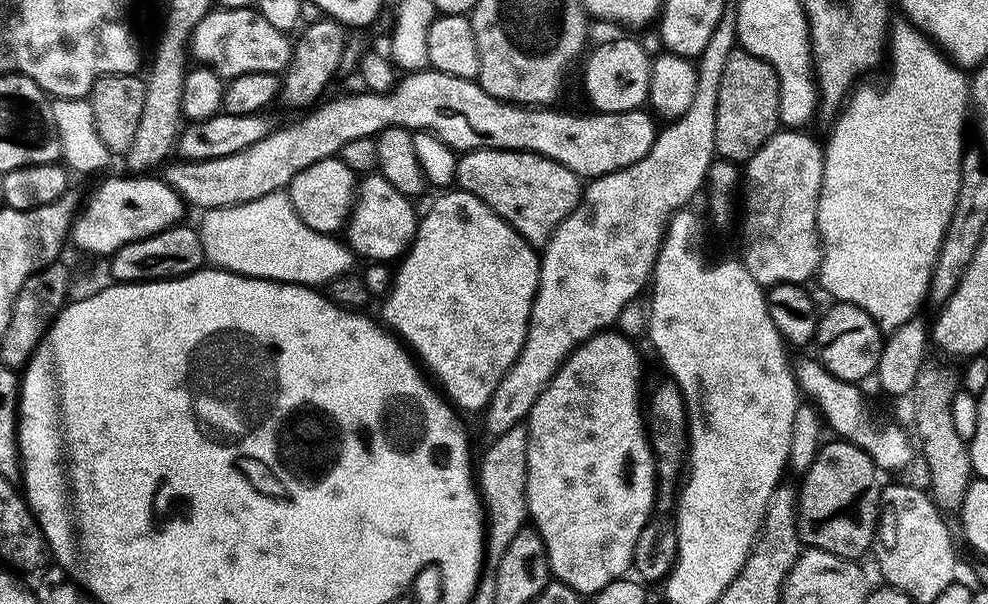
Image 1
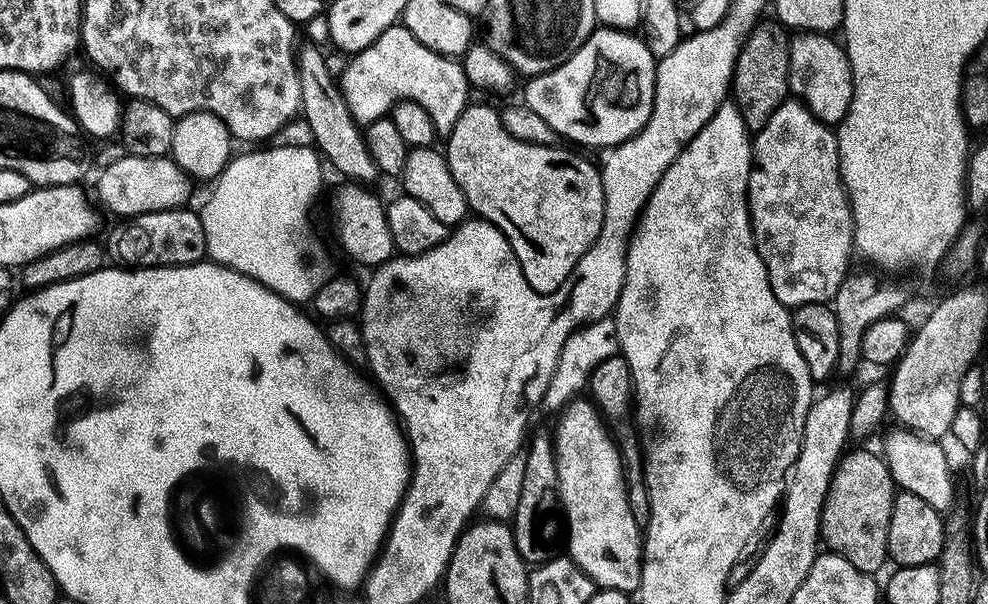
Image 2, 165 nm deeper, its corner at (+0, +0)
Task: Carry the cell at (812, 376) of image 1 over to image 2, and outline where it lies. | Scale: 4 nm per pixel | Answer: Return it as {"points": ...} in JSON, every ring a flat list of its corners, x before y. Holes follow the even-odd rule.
{"points":[[909,430,897,431,889,434,884,450,882,449,882,456,887,461,897,489,922,498,941,514,949,513,955,507,956,486,950,460,941,447,942,444]]}

